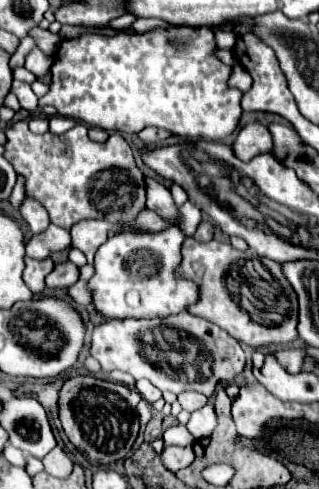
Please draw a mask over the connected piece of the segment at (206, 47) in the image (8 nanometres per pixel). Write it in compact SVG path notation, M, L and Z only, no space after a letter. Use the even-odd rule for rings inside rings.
M170 27L168 31L160 29L142 35L120 33L116 37L82 35L78 39L64 39L54 57L50 91L39 99L38 108L30 112L30 117L40 115L45 105L54 105L62 117L108 131L138 133L154 125L188 139L222 141L240 121L242 93L228 89L226 81L232 69L214 57L214 49L214 33L210 27Z

